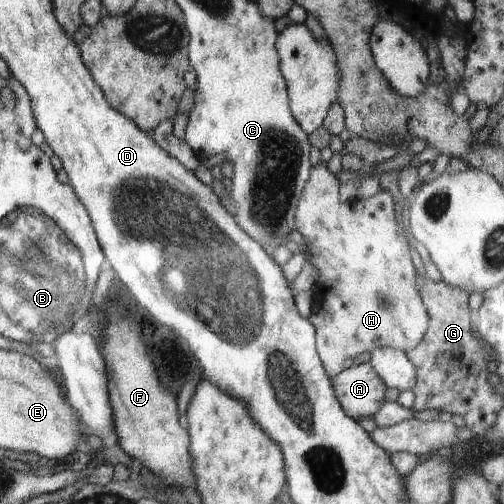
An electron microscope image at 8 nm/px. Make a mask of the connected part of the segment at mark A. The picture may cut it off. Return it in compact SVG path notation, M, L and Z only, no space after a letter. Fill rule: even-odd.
M371 362L352 365L333 376L331 383L344 414L355 421L373 418L386 400L387 385Z

